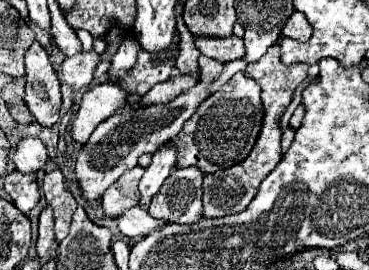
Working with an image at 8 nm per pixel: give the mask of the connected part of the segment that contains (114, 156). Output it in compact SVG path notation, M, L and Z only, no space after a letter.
M199 56L199 70L201 70L199 84L193 86L189 92L177 96L175 100L165 102L165 104L155 104L155 106L143 106L137 110L123 110L123 112L113 114L111 118L103 120L93 130L89 142L83 146L83 150L75 162L77 182L79 182L79 188L85 196L85 200L97 202L101 198L101 194L113 182L117 182L117 178L125 170L131 170L133 166L137 166L137 158L143 152L153 154L159 146L163 146L165 142L169 142L173 136L179 134L179 130L183 128L183 122L189 120L193 110L199 106L199 102L203 102L209 96L207 88L213 82L213 78L223 70L223 64L213 58Z

